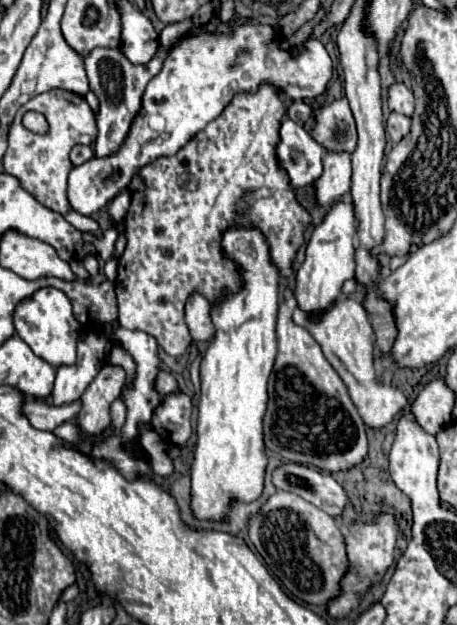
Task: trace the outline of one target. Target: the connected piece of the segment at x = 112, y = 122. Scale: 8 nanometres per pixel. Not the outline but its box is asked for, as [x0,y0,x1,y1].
[84,46,168,158]

